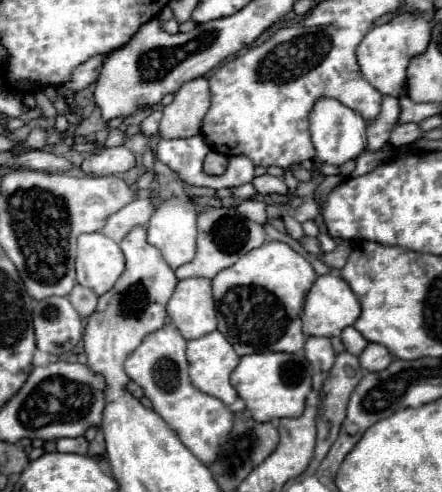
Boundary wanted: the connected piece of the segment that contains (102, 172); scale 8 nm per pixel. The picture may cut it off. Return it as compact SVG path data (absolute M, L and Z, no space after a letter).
M115 146L115 148L105 148L101 152L89 154L81 170L85 174L95 174L95 176L109 176L109 174L119 174L135 166L135 156L131 150L125 146Z

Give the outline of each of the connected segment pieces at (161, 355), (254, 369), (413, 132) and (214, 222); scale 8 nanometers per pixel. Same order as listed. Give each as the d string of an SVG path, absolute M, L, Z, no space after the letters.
M165 324L163 328L147 334L141 346L127 358L125 372L127 376L139 384L145 396L151 400L153 410L175 430L183 444L205 464L211 466L219 456L219 446L227 440L227 434L233 426L233 412L219 402L219 398L203 394L195 388L187 374L187 358L185 358L187 340L179 334L175 324Z
M259 352L243 356L237 368L231 372L231 384L239 398L243 398L247 410L257 422L269 422L273 418L297 418L303 414L305 398L311 390L313 370L303 352Z
M399 124L391 130L389 144L395 148L401 148L401 146L413 144L421 134L423 134L423 130L419 128L419 124Z
M205 208L199 212L199 234L197 234L197 252L195 258L189 264L183 264L175 270L177 280L203 276L203 278L215 278L221 270L235 264L241 256L245 256L249 250L259 248L265 242L265 230L261 224L241 216L235 208Z

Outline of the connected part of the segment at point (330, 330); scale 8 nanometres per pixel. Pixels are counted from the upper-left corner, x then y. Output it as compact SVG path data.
M329 272L325 276L319 276L307 294L305 314L303 314L303 334L325 336L325 338L339 336L345 326L351 326L359 318L359 314L361 314L361 306L353 290L337 272Z

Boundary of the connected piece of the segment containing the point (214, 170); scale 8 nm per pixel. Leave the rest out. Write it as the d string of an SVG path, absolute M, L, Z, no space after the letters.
M211 150L207 156L205 156L205 162L203 162L203 168L207 174L213 174L213 176L219 176L225 172L227 168L227 162L229 158L225 154L219 154L215 150Z

